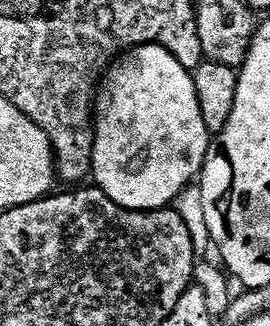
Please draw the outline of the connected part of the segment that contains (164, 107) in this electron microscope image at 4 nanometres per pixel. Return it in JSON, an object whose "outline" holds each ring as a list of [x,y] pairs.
{"outline":[[[145,43],[110,64],[96,91],[92,179],[113,203],[130,211],[169,208],[178,195],[199,178],[211,142],[211,133],[200,113],[193,74],[180,65],[168,49],[159,43]]]}

